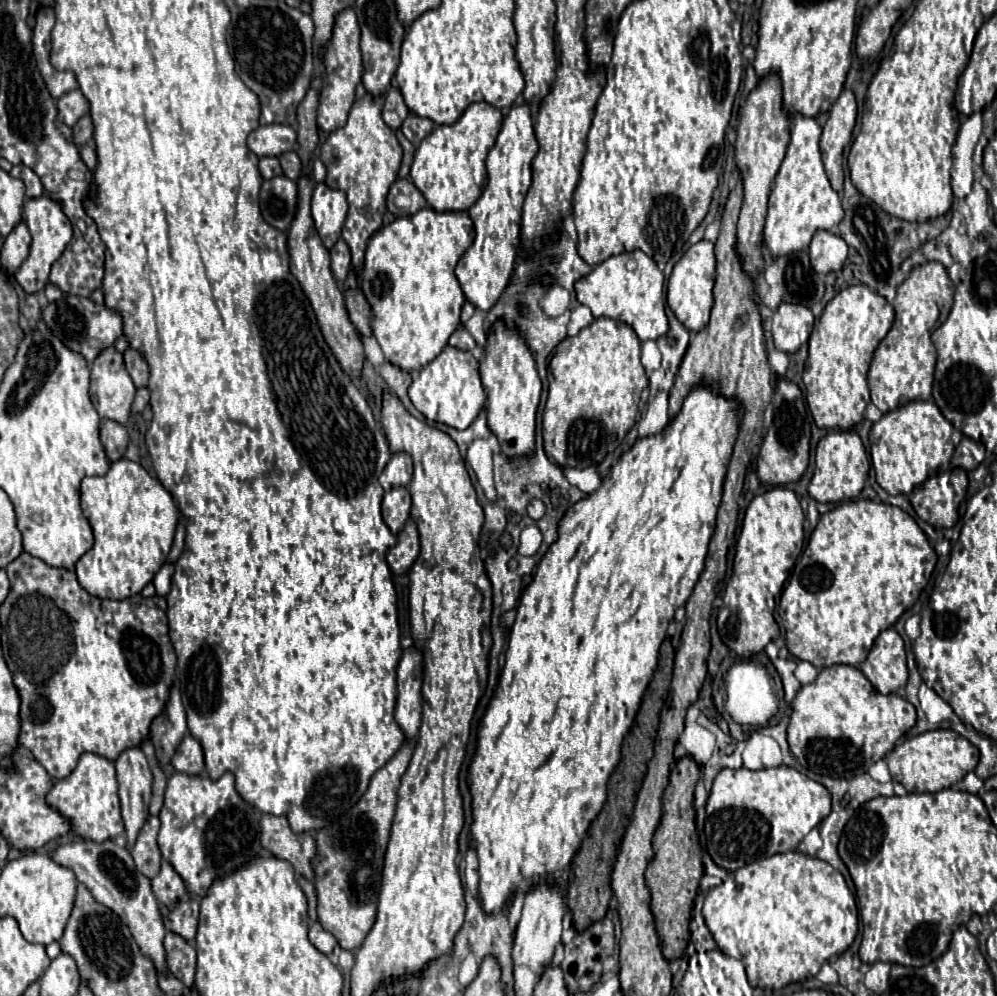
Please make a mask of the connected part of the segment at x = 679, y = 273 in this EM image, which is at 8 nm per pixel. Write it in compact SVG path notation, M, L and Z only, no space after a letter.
M702 240L694 246L690 246L686 250L686 254L676 262L676 266L670 274L668 294L666 294L668 306L672 308L676 318L680 318L680 322L684 322L684 326L688 326L690 332L698 332L708 324L710 310L712 310L712 304L714 304L714 296L712 296L714 280L716 280L714 244L708 242L708 240Z

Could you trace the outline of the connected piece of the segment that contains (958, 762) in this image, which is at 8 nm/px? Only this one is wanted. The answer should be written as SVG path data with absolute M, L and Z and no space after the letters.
M938 728L904 740L892 750L892 754L888 752L884 760L888 762L892 780L900 782L908 792L940 792L972 772L980 760L980 752L954 730Z

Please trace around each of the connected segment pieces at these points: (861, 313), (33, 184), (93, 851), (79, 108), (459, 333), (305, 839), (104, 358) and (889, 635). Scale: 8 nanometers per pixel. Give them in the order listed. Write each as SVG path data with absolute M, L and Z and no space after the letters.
M848 286L840 290L824 308L820 324L810 334L810 354L804 368L806 402L818 428L854 428L870 402L868 368L880 340L894 322L894 310L886 298L868 286Z
M20 166L20 168L14 168L12 174L16 174L24 184L26 184L26 196L28 198L38 198L44 194L44 188L42 188L42 182L40 178L26 166Z
M74 840L70 844L56 848L52 858L56 864L70 868L76 874L78 882L82 882L100 904L108 906L112 912L120 916L120 920L130 928L140 950L148 958L152 958L156 970L166 970L166 952L162 946L166 928L158 910L158 900L150 888L150 880L136 870L134 860L126 848L120 848L110 840L102 844Z
M72 90L58 98L58 120L66 126L74 126L78 118L82 118L88 112L88 102L80 90Z
M462 326L450 336L450 346L460 348L460 350L468 350L468 352L476 350L476 342L474 342L472 334L466 328L462 328Z
M264 814L260 820L262 826L262 846L274 858L288 860L294 866L294 872L314 880L312 860L316 856L316 842L312 834L294 834L284 816Z
M114 348L100 352L96 362L92 362L90 372L90 398L100 418L124 424L130 416L136 388L124 368L122 354Z
M894 628L884 630L876 638L866 662L860 664L860 670L880 694L892 694L906 686L906 650L900 634Z

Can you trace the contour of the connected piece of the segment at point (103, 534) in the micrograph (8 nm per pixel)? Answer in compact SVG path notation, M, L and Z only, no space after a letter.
M120 458L104 476L82 480L82 510L94 530L94 546L76 564L78 582L88 594L124 600L140 594L166 562L180 510L172 494L140 464Z

